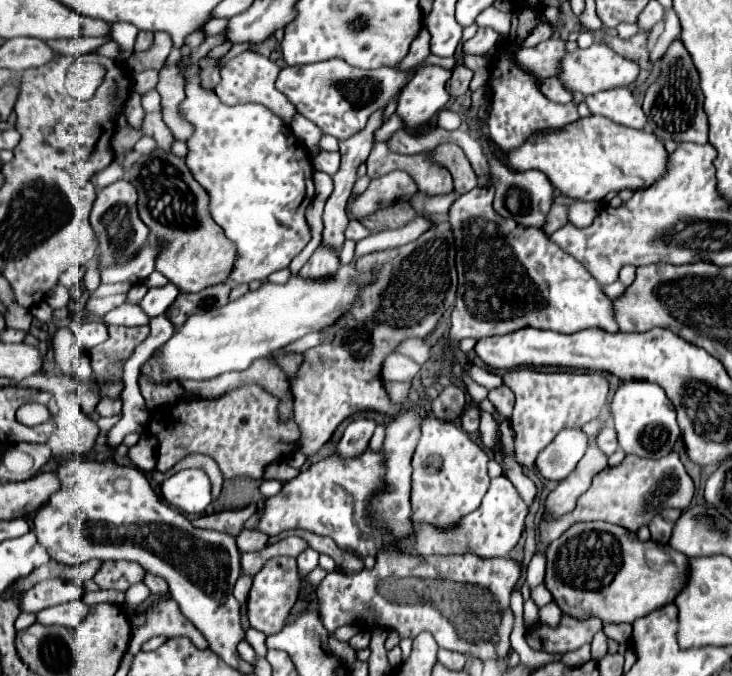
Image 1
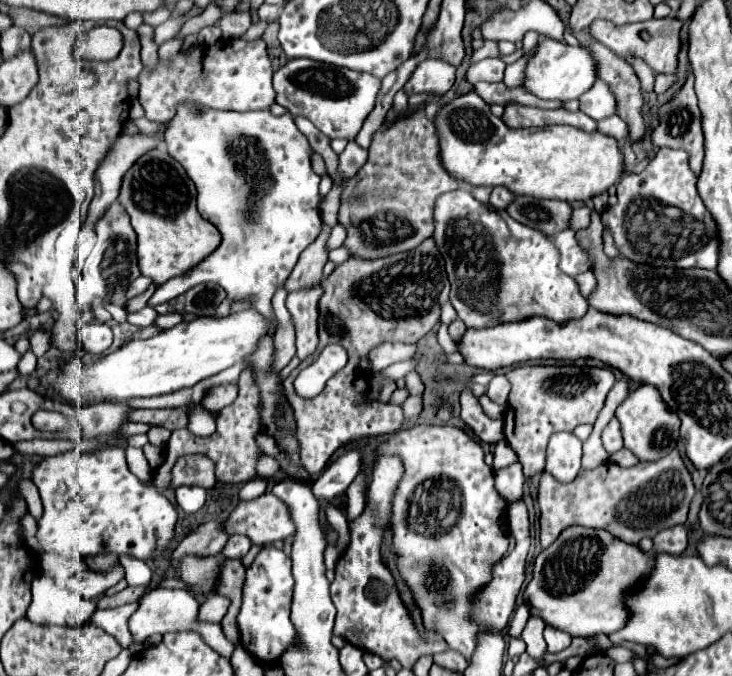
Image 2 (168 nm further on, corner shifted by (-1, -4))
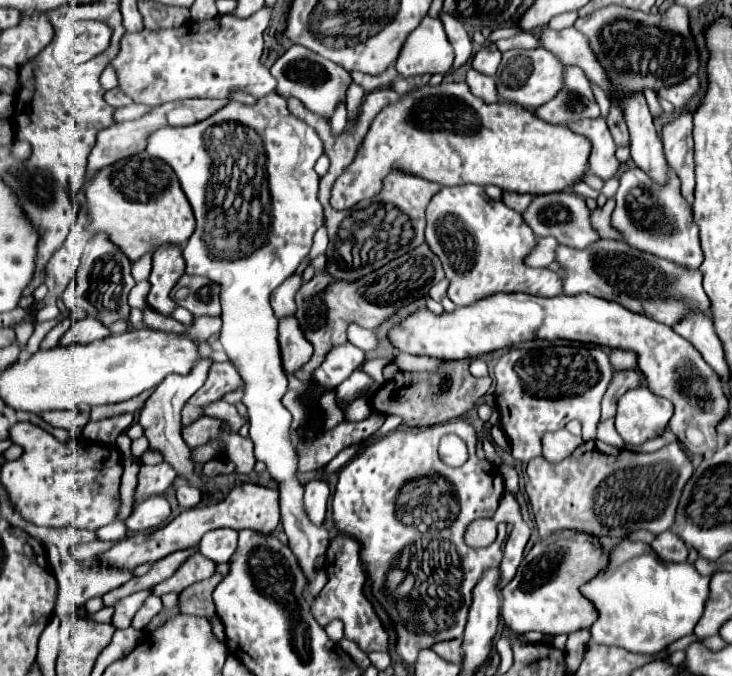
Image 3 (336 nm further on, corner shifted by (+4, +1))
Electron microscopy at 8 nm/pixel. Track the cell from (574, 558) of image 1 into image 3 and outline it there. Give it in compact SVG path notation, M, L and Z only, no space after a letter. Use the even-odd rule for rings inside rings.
M556 531L552 543L536 543L530 553L522 559L516 577L502 589L502 617L508 627L516 633L524 631L540 631L544 635L560 635L560 633L574 633L580 629L590 629L592 623L598 619L598 611L590 599L586 599L580 591L584 583L594 579L600 571L606 569L610 563L610 553L602 547L600 539L586 531Z

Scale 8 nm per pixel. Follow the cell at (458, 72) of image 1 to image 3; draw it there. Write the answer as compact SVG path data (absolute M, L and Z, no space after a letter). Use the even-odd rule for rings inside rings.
M486 43L476 51L476 55L472 59L472 69L480 71L484 75L496 75L500 59L502 59L502 53L498 51L498 47L494 43Z

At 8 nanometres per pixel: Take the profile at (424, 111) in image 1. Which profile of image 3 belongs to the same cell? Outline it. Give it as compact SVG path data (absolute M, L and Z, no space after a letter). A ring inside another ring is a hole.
M422 19L422 23L408 35L398 59L398 73L408 79L416 75L446 75L452 67L452 45L446 39L440 19Z

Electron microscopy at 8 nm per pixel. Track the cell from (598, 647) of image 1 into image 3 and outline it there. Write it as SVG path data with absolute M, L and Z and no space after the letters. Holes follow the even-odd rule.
M624 539L616 549L610 551L610 565L606 567L606 571L586 583L586 587L582 587L582 593L598 609L598 621L590 627L592 639L596 643L616 645L632 653L654 655L660 653L666 645L694 633L694 627L700 621L710 595L710 575L700 575L688 561L666 563L654 553L648 543L634 543L630 539Z

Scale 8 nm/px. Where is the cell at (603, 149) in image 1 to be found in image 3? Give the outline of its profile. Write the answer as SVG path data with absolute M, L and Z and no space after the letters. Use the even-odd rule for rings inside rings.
M440 83L436 87L420 87L412 89L412 93L404 95L392 107L384 107L370 127L364 145L360 147L354 163L348 171L338 177L332 187L332 207L334 209L350 209L362 199L370 199L380 193L382 179L392 169L410 171L422 179L436 181L440 185L498 185L500 189L528 193L528 195L546 195L564 191L578 181L582 181L584 171L588 171L588 157L592 151L592 143L564 125L544 123L530 111L524 111L518 105L510 103L484 103L482 99L470 93L466 83Z

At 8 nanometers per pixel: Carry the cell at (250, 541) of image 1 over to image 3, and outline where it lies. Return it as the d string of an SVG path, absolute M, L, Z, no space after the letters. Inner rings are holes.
M214 529L202 537L198 551L204 557L212 559L214 563L228 563L236 551L236 545L238 545L238 531Z

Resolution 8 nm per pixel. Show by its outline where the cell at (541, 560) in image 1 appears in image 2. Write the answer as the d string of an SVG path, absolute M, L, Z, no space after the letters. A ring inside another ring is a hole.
M527 604L517 606L517 610L515 610L515 614L513 614L511 622L509 622L507 634L513 636L513 638L519 638L521 632L523 632L523 628L525 628L525 624L527 624L527 618L529 618L529 606Z

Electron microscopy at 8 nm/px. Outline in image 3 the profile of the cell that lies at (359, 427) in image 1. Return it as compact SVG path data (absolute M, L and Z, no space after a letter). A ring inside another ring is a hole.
M312 479L306 483L306 493L304 493L304 507L312 523L322 523L326 515L326 503L330 497L330 487L328 481L324 479Z

